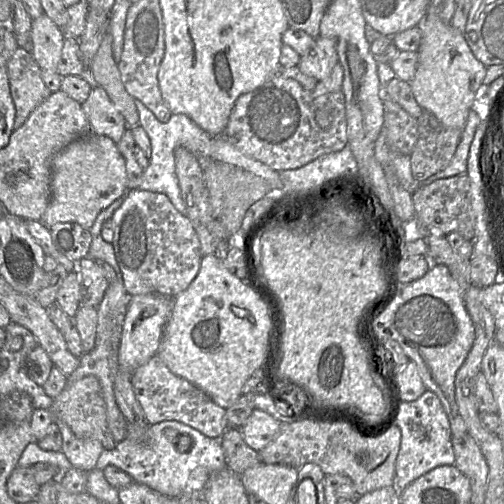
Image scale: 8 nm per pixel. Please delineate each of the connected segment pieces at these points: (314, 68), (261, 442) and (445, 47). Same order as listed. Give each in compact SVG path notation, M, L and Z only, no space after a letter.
M318 36L310 51L300 57L297 67L305 75L321 81L327 78L339 62L336 42L329 37Z
M254 409L248 421L241 428L246 444L260 451L272 442L279 430L281 422L265 411Z
M431 4L417 27L422 31L422 39L417 50L417 70L409 82L413 95L423 110L432 113L444 127L463 130L487 66L475 57L464 34L443 22Z

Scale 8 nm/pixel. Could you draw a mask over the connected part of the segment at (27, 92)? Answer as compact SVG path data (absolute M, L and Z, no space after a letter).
M18 47L7 65L10 93L15 106L14 130L21 127L51 91L45 86L42 69L31 52Z

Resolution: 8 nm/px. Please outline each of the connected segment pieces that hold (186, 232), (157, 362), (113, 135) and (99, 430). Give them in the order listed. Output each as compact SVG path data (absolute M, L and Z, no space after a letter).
M130 189L123 197L123 201L121 205L115 210L115 212L113 213L109 221L110 221L110 226L114 233L111 242L114 250L114 255L122 275L125 289L126 291L128 291L129 294L138 295L138 294L158 293L167 296L177 296L185 289L187 289L187 287L191 284L191 282L198 274L200 269L201 259L203 257L201 254L200 242L198 236L189 219L185 215L180 213L173 206L171 201L167 198L167 196L165 196L164 194L147 191L147 190Z
M157 355L135 369L131 373L130 382L146 421L151 425L165 420L175 420L214 439L220 439L229 427L226 409L217 405L202 390L172 373Z
M94 85L81 107L94 134L120 141L128 125L102 87Z
M89 375L66 386L54 399L51 412L55 419L65 422L73 433L83 439L95 439L107 450L113 450L117 443L114 440L107 422L107 411L99 380Z

